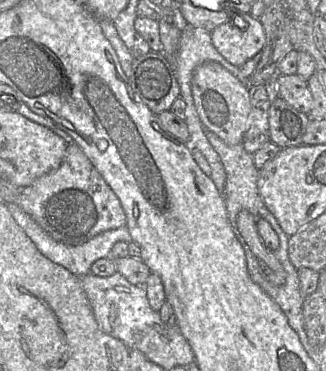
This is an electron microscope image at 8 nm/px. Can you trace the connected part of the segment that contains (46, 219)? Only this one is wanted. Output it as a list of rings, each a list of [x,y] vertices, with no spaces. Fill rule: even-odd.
[[[76,143],[67,145],[60,166],[20,190],[16,204],[53,239],[81,245],[98,234],[126,225],[119,198]]]

